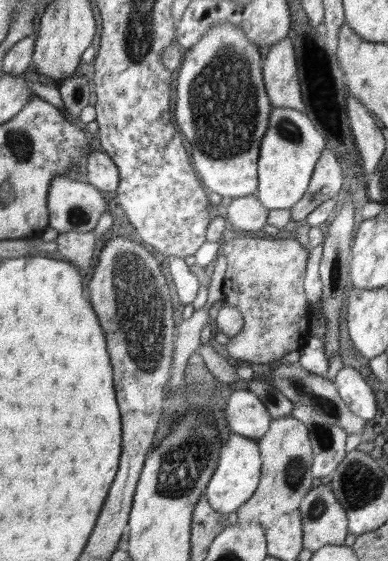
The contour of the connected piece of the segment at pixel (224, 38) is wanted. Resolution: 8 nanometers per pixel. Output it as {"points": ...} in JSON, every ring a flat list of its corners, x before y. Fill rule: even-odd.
{"points":[[221,21,221,24,211,26,207,33,203,34,203,38,199,40,199,43,192,45,191,49,187,49,185,57,182,58,181,66,176,70,179,75,177,76,177,109,175,109,176,123,179,123,177,127,183,131,183,135,187,135,186,139,191,144,191,159,193,159,194,170,208,192,213,191,222,197,232,197,232,199,235,199,256,194,258,191,259,143,261,143,261,139,263,139,263,135,267,131,269,113,271,113,273,108,263,83,262,63,259,47,247,40,243,29,227,24,227,21]]}

